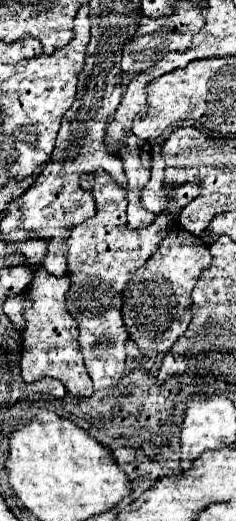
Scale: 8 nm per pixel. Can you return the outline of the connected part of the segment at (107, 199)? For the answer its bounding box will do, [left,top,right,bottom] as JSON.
[66,171,174,389]

